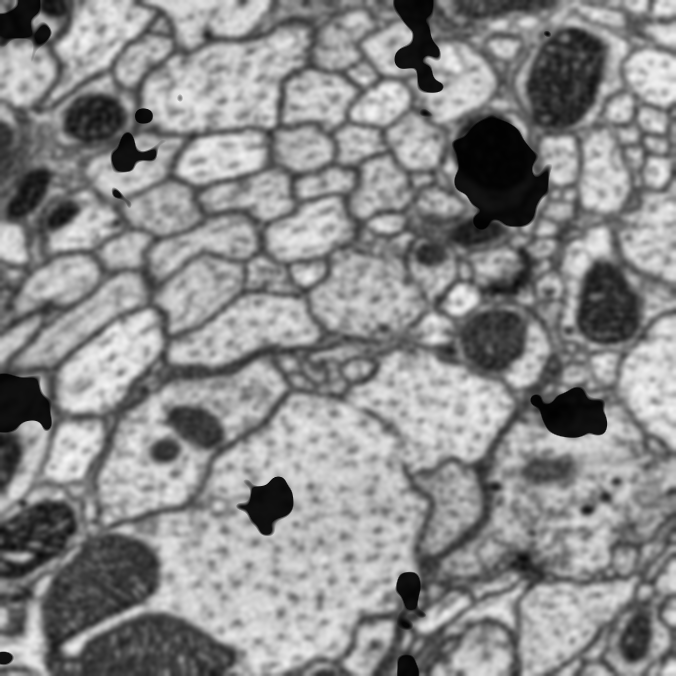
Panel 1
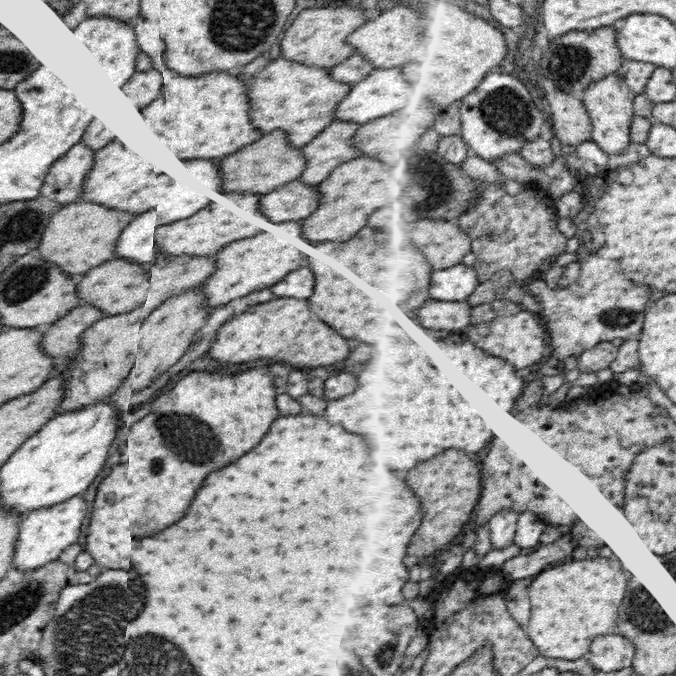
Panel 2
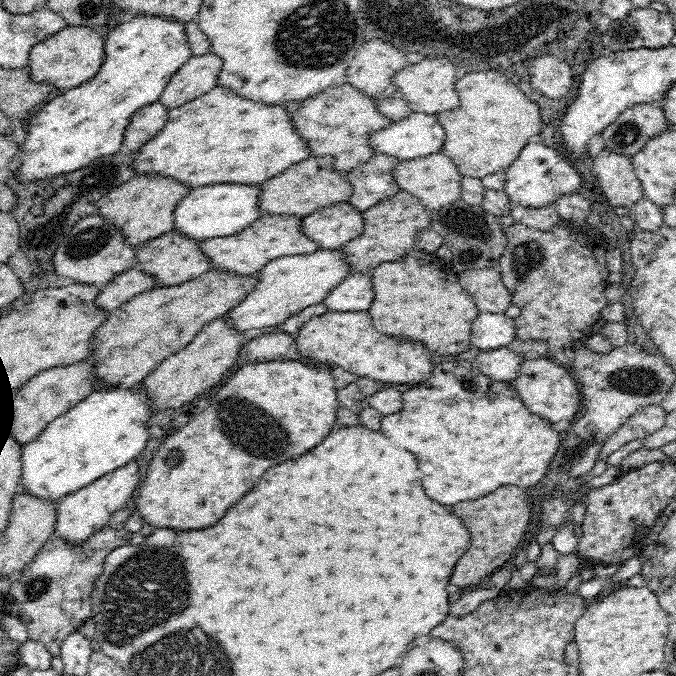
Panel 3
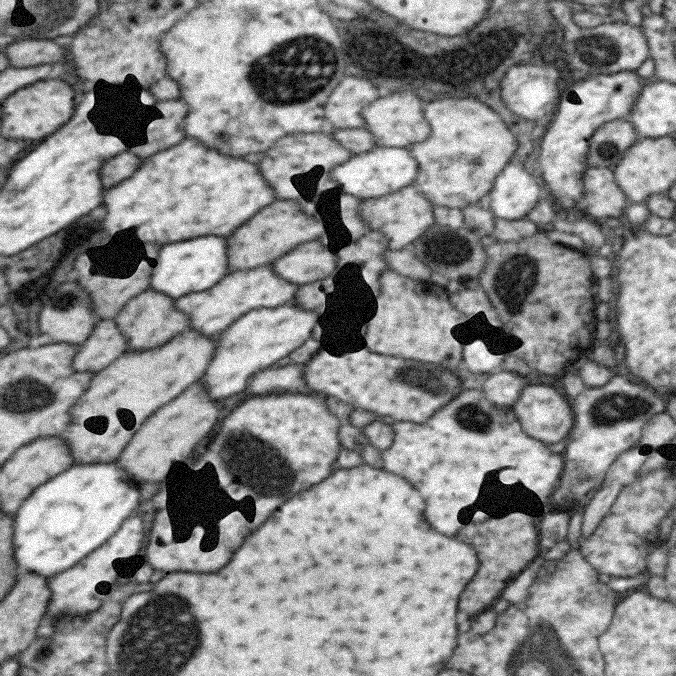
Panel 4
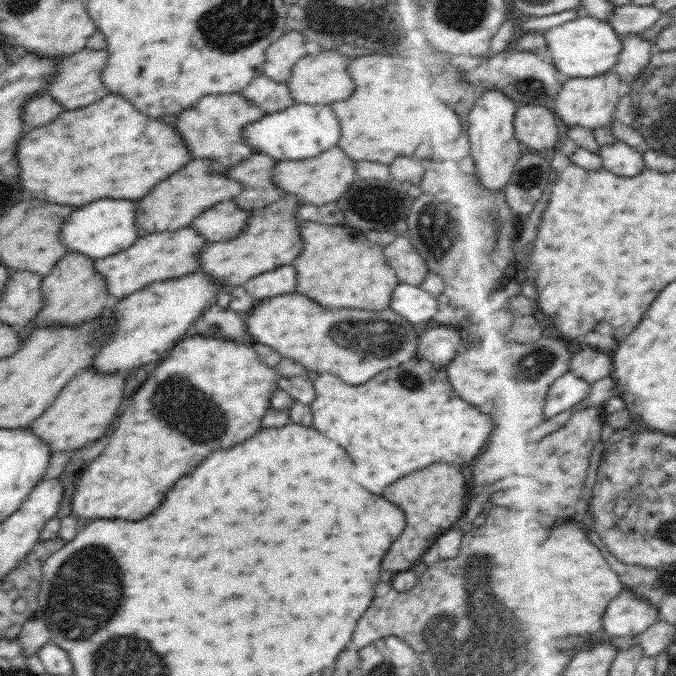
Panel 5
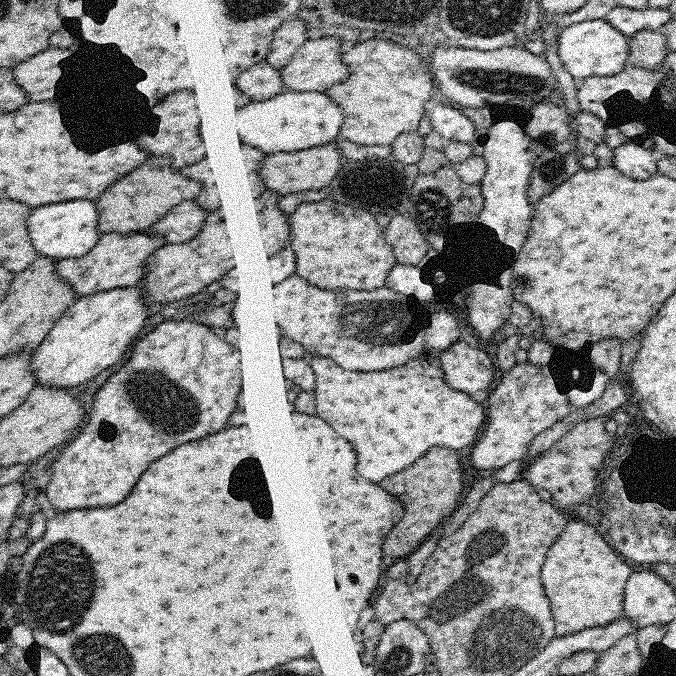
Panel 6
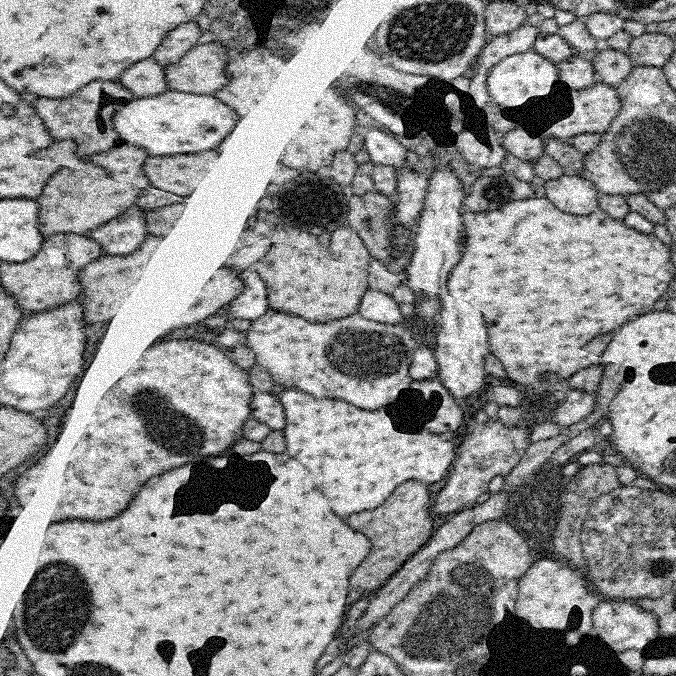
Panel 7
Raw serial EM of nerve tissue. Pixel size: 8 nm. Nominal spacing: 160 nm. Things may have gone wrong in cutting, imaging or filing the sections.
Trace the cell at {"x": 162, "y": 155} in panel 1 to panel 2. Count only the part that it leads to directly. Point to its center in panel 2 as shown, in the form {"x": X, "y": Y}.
{"x": 82, "y": 236}

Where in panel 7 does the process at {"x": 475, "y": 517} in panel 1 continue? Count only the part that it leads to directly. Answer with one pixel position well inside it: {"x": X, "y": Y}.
{"x": 400, "y": 529}

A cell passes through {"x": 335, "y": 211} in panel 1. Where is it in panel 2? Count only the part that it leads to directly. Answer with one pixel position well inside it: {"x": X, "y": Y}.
{"x": 254, "y": 264}

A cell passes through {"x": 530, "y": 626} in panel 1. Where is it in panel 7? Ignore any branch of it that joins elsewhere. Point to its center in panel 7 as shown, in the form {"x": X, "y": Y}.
{"x": 555, "y": 611}

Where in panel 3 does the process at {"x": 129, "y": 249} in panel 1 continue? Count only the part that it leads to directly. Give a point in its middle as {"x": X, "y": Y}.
{"x": 117, "y": 294}

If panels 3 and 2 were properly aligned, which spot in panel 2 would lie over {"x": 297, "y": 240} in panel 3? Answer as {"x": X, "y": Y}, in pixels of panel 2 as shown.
{"x": 224, "y": 229}

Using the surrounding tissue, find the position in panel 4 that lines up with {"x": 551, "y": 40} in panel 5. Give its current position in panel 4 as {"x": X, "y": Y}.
{"x": 609, "y": 97}

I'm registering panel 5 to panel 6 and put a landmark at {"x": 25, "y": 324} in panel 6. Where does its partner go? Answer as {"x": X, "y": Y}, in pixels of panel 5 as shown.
{"x": 41, "y": 331}

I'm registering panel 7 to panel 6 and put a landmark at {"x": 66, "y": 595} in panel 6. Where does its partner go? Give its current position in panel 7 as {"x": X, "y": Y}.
{"x": 70, "y": 618}

